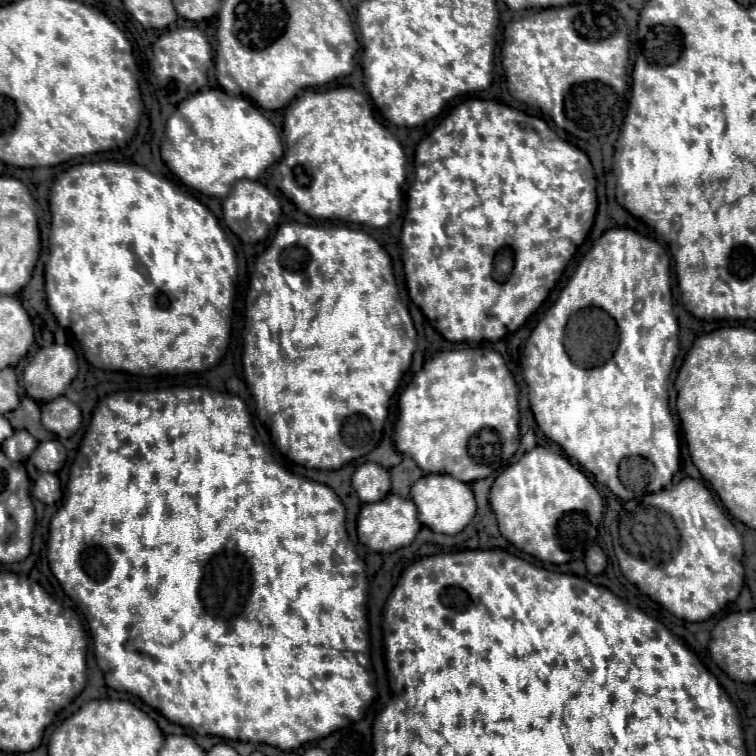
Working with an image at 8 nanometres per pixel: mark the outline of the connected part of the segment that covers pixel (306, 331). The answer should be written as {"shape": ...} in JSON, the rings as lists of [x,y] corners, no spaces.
{"shape":[[[298,222],[280,224],[272,242],[264,250],[264,254],[258,256],[258,260],[256,260],[256,272],[250,280],[246,298],[245,331],[242,353],[244,379],[253,397],[256,398],[257,416],[269,429],[271,440],[282,456],[288,458],[292,463],[306,466],[308,469],[338,470],[344,464],[348,464],[360,456],[366,456],[370,450],[374,450],[378,446],[382,428],[384,428],[384,420],[388,418],[390,398],[396,392],[396,388],[402,380],[402,374],[410,368],[412,363],[412,352],[416,348],[416,330],[407,306],[400,300],[394,272],[392,272],[392,260],[388,258],[388,252],[372,236],[344,224],[330,226],[330,228],[307,226],[298,224]]]}

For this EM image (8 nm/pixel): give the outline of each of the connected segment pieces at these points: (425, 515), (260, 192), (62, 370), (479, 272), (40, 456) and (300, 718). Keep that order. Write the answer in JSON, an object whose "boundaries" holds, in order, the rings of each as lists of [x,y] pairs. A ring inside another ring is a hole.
{"boundaries":[[[[424,474],[420,480],[412,484],[410,498],[414,500],[418,508],[418,520],[420,524],[428,526],[434,532],[440,534],[458,534],[462,532],[476,514],[476,500],[472,494],[472,488],[450,474]]],[[[242,180],[234,184],[234,190],[228,194],[228,198],[222,204],[224,210],[224,222],[226,226],[242,240],[256,244],[268,236],[268,232],[276,226],[276,220],[280,218],[280,202],[278,198],[260,182]]],[[[50,344],[40,348],[22,374],[26,394],[36,402],[50,402],[64,394],[78,374],[76,352],[70,346]]],[[[470,99],[455,106],[451,112],[416,147],[416,175],[408,192],[404,228],[400,243],[404,248],[404,272],[408,292],[414,304],[420,306],[430,324],[450,342],[496,342],[502,336],[516,332],[530,314],[534,314],[546,300],[548,292],[560,280],[567,264],[584,243],[592,229],[596,214],[596,178],[588,156],[570,142],[556,136],[556,132],[538,116],[530,116],[496,100]]],[[[50,440],[50,442],[40,442],[36,452],[32,454],[32,462],[36,464],[36,468],[40,472],[56,472],[60,470],[60,466],[64,464],[66,460],[66,454],[64,454],[64,448],[60,446],[60,442],[56,440]]],[[[190,386],[190,388],[170,388],[170,392],[166,394],[166,390],[156,390],[156,392],[138,392],[134,394],[134,406],[130,406],[130,418],[126,418],[126,422],[122,422],[122,426],[118,426],[118,406],[110,406],[110,402],[102,402],[102,406],[96,406],[92,420],[90,420],[90,434],[86,434],[86,458],[82,458],[82,450],[78,450],[78,456],[70,468],[70,480],[66,486],[64,500],[58,508],[58,512],[54,514],[54,518],[50,520],[50,534],[48,534],[48,562],[50,562],[50,570],[52,574],[58,578],[62,590],[76,604],[79,613],[85,616],[90,626],[90,634],[94,640],[94,654],[96,654],[96,662],[102,668],[104,676],[106,676],[106,684],[118,692],[130,692],[140,696],[148,706],[160,710],[170,722],[176,722],[180,726],[192,728],[194,732],[202,734],[202,736],[220,736],[220,738],[230,738],[230,740],[242,740],[242,742],[254,742],[254,744],[270,744],[270,746],[278,746],[286,752],[300,748],[302,744],[314,742],[318,738],[324,738],[332,732],[336,732],[338,728],[344,728],[352,722],[358,722],[366,708],[372,704],[377,696],[374,690],[374,682],[370,676],[369,669],[370,659],[368,651],[368,621],[366,613],[366,599],[368,580],[366,577],[366,566],[362,560],[358,560],[350,538],[344,526],[344,506],[338,498],[338,494],[334,492],[332,498],[332,488],[328,488],[326,484],[308,480],[304,476],[296,476],[292,472],[288,472],[284,466],[276,464],[272,460],[272,454],[254,438],[254,428],[252,428],[252,418],[246,404],[232,394],[218,394],[212,392],[208,388],[200,388],[200,386]],[[102,414],[106,414],[106,418],[114,418],[114,422],[110,422],[110,426],[106,426],[106,422],[102,422]],[[102,430],[110,430],[110,434],[118,434],[118,442],[114,442],[114,438],[110,438],[110,434],[106,434],[106,438],[98,438],[98,446],[102,446],[102,450],[98,450],[98,458],[90,458],[90,446],[94,446],[94,434],[102,434]]]]}

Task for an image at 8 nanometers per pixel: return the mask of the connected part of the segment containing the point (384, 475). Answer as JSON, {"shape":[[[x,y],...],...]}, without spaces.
{"shape":[[[364,462],[352,474],[352,488],[362,502],[378,502],[390,492],[390,474],[376,462]]]}

